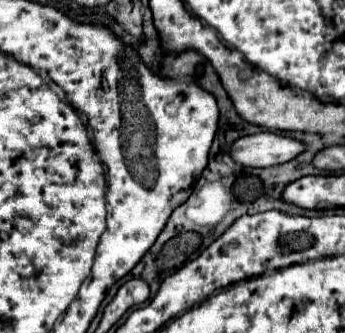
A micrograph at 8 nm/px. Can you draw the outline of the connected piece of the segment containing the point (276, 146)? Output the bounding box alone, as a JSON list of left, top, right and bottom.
[232,131,306,167]

